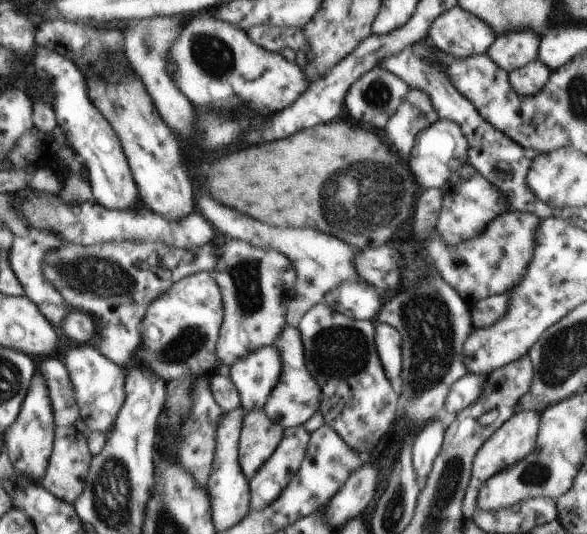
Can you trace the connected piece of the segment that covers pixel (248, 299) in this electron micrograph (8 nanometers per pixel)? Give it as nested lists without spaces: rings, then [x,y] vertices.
[[[227,238],[221,260],[212,272],[223,296],[223,323],[217,342],[217,364],[229,368],[256,349],[274,345],[287,324],[289,300],[293,298],[296,273],[284,254],[258,248],[240,239]]]

